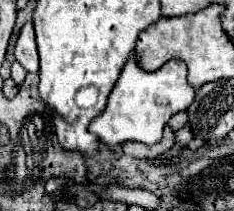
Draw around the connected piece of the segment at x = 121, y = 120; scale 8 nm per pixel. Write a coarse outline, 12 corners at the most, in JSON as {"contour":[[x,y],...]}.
{"contour":[[131,56],[89,132],[107,146],[161,140],[195,90],[183,60]]}

